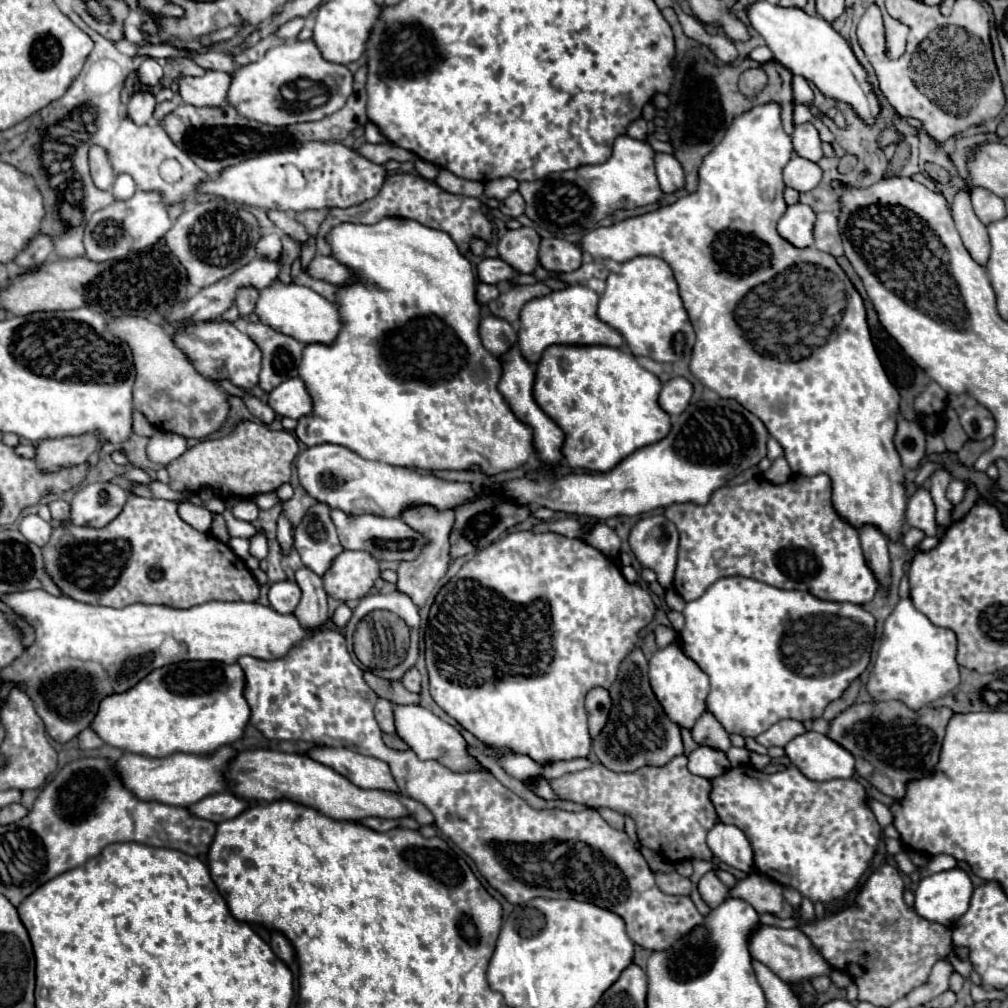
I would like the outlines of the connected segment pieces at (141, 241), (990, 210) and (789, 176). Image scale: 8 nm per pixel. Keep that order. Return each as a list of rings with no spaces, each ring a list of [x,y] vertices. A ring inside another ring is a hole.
[[[136,192],[130,200],[114,202],[92,214],[84,228],[86,258],[92,262],[124,258],[128,252],[138,252],[156,244],[166,230],[170,230],[170,226],[172,222],[168,218],[168,210],[162,206],[158,194]]]
[[[974,188],[972,190],[972,206],[982,224],[990,224],[990,222],[996,222],[998,218],[1006,216],[1004,200],[996,194],[990,194],[990,190]]]
[[[792,156],[790,162],[784,166],[784,184],[798,192],[812,190],[814,186],[818,186],[820,180],[822,180],[820,166],[802,156]]]

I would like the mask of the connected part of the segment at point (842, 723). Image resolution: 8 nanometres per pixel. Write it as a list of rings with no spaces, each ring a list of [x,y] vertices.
[[[864,702],[860,706],[850,706],[840,716],[836,716],[830,722],[828,736],[834,738],[834,742],[844,746],[846,750],[850,750],[850,754],[854,754],[856,772],[862,778],[866,778],[882,794],[888,794],[894,800],[902,800],[906,794],[906,784],[910,780],[920,780],[920,778],[926,778],[934,772],[938,758],[940,758],[942,740],[946,734],[944,730],[946,730],[946,724],[952,716],[954,716],[954,712],[948,708],[932,708],[932,710],[928,708],[926,712],[924,710],[914,712],[914,710],[906,710],[906,706],[902,706],[900,702],[882,702],[882,706],[874,706],[874,702]]]

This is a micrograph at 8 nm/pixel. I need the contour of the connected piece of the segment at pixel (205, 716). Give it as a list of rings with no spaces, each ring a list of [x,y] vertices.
[[[180,662],[150,672],[134,690],[106,698],[92,730],[110,746],[124,752],[162,758],[174,752],[210,754],[218,746],[242,738],[250,720],[244,698],[246,678],[238,664]]]

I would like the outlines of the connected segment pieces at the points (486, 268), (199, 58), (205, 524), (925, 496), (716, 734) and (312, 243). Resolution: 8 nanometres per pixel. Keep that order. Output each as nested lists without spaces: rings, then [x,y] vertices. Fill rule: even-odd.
[[[482,258],[476,270],[478,270],[480,282],[486,282],[486,284],[502,284],[512,280],[516,274],[510,264],[502,262],[502,258]]]
[[[188,50],[188,58],[206,70],[222,70],[226,74],[232,74],[236,70],[236,64],[232,62],[232,58],[228,58],[226,54],[216,52],[216,50],[208,50],[204,54],[200,54],[196,50]]]
[[[182,502],[178,512],[180,512],[180,516],[182,516],[192,528],[196,528],[196,530],[200,530],[200,532],[210,532],[210,528],[212,528],[212,512],[204,510],[204,508],[200,508],[200,506],[194,506],[194,504],[190,504],[190,502]]]
[[[918,488],[906,506],[906,524],[922,530],[926,536],[936,534],[936,506],[928,490]]]
[[[704,712],[696,720],[696,724],[692,726],[692,738],[698,744],[712,746],[712,748],[718,748],[722,752],[726,752],[730,748],[728,732],[724,730],[724,726],[716,720],[716,716],[712,712]]]
[[[310,237],[308,242],[301,246],[301,265],[302,271],[306,272],[308,264],[311,262],[312,258],[315,256],[317,250],[317,242],[315,237]]]

